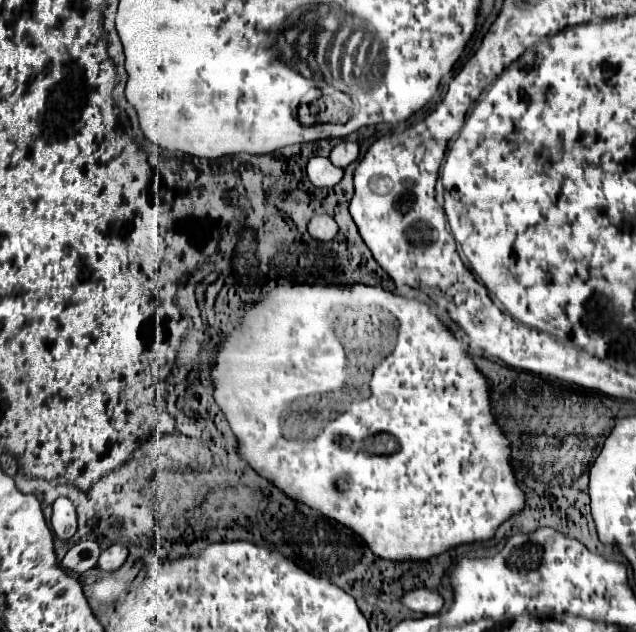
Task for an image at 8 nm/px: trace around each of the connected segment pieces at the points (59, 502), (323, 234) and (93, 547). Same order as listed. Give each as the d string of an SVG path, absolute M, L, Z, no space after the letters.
M58 497L52 505L54 513L52 513L52 529L56 533L56 537L60 539L70 539L76 533L76 509L72 505L70 499L66 497Z
M316 215L308 225L308 231L316 241L332 241L336 237L336 229L336 221L328 215Z
M82 541L74 545L62 559L62 567L72 573L86 573L94 569L100 557L100 545L96 541Z

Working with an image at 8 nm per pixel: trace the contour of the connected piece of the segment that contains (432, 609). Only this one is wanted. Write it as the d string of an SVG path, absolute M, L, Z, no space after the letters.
M414 589L406 593L402 601L408 609L422 613L422 615L436 615L444 605L444 597L430 589Z

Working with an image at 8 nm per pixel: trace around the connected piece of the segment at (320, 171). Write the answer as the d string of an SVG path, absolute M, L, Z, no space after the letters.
M312 157L308 161L306 173L308 173L310 183L314 187L318 187L318 189L336 187L342 181L342 175L344 175L344 171L338 169L338 167L334 167L330 163L330 159L326 159L326 157Z

